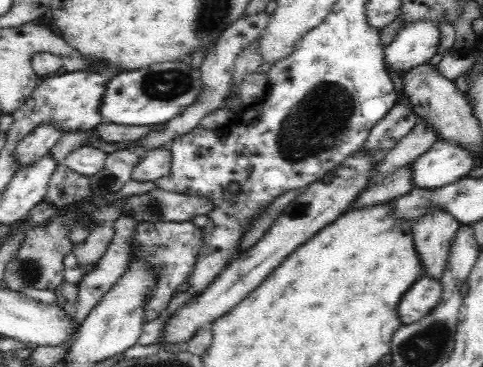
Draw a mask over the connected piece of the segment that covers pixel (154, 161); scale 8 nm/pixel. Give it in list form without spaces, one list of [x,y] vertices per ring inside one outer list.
[[[169,147],[154,148],[135,164],[131,179],[136,182],[155,182],[157,178],[168,174],[171,162]]]

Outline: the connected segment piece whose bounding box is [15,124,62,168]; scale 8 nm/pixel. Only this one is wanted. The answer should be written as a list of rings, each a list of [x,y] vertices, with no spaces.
[[[40,124],[36,126],[15,148],[17,168],[34,164],[34,162],[40,160],[40,157],[46,156],[50,149],[58,142],[60,135],[62,135],[61,128],[53,124]]]

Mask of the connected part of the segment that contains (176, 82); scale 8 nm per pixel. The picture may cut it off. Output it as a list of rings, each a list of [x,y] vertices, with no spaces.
[[[162,62],[112,75],[100,101],[102,122],[124,126],[151,126],[168,122],[184,108],[198,100],[203,90],[199,69],[191,68],[190,62]]]

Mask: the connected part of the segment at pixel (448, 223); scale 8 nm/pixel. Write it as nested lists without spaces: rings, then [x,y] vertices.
[[[433,209],[411,224],[416,252],[427,268],[426,277],[441,280],[450,257],[450,245],[460,223],[450,214]]]

